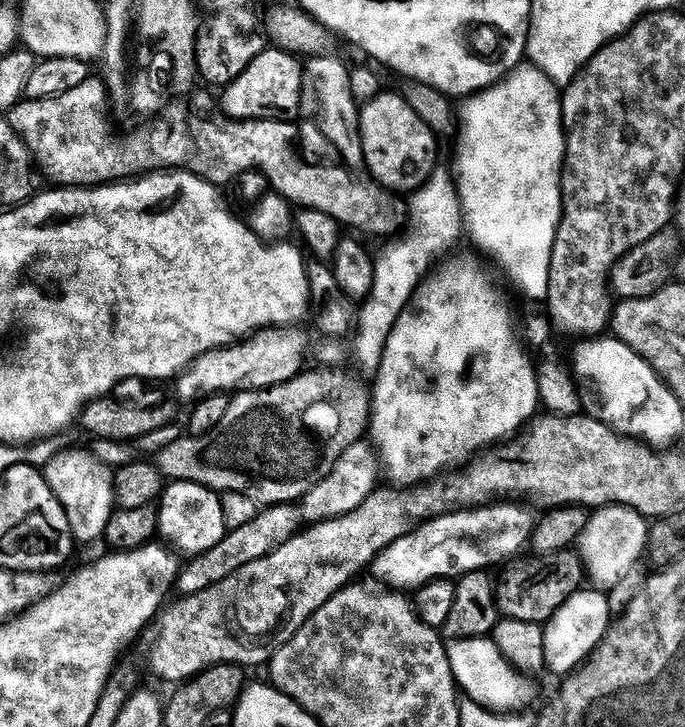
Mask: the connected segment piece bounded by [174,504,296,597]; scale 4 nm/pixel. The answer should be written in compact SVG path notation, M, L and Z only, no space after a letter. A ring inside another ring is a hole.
M277 504L265 507L252 521L227 532L222 538L222 542L218 542L218 546L200 553L198 556L191 557L181 567L180 576L174 585L175 591L177 593L180 591L181 597L193 596L207 588L215 588L218 582L230 578L230 574L234 574L242 566L247 564L255 566L258 558L266 558L278 546L282 546L293 536L294 520L296 521L296 512L289 505Z

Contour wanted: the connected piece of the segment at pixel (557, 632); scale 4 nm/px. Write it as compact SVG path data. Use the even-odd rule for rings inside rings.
M580 590L568 598L564 605L557 609L556 614L544 628L544 645L546 646L545 665L556 672L572 674L587 661L588 657L605 643L604 635L610 632L610 621L614 613L610 600L603 591Z

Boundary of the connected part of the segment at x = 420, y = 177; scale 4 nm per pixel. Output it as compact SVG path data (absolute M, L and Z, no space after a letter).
M385 91L375 96L369 104L359 109L360 141L362 142L363 163L368 163L375 183L381 189L394 188L398 192L412 194L424 187L432 172L438 167L436 160L437 133L422 122L403 95Z

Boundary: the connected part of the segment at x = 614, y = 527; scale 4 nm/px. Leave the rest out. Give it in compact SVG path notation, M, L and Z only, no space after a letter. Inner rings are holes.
M622 504L600 506L588 517L588 525L582 530L578 541L578 553L586 569L589 581L593 580L600 590L611 590L621 587L624 579L636 568L639 560L643 561L648 546L649 521L632 508Z

